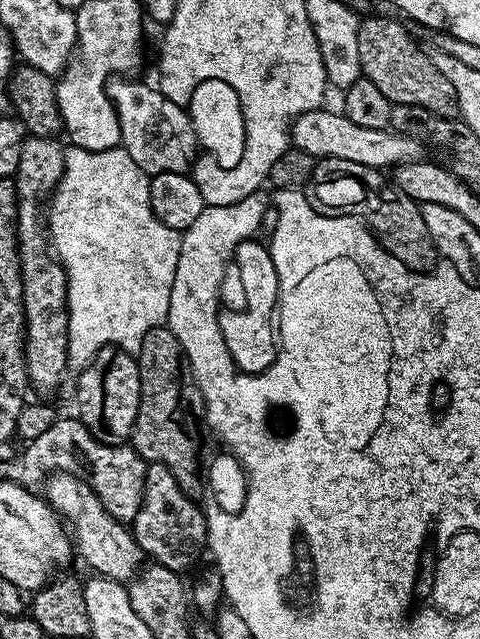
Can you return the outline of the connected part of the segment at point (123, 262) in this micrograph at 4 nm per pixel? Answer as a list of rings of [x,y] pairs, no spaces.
[[[71,145],[64,156],[64,172],[58,182],[58,188],[48,199],[48,233],[50,245],[60,265],[66,270],[68,280],[68,360],[67,367],[71,371],[81,372],[88,363],[106,346],[118,346],[129,354],[137,355],[138,349],[146,333],[152,328],[163,325],[168,316],[168,304],[172,296],[172,280],[176,276],[176,260],[180,260],[180,248],[182,247],[182,234],[179,231],[168,228],[156,216],[152,210],[152,192],[150,191],[151,175],[128,152],[117,148],[106,151],[86,151],[82,147]]]

